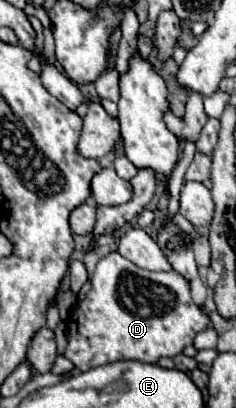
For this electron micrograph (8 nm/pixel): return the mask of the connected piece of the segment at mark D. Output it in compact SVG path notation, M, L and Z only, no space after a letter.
M117 251L107 255L97 263L97 271L93 275L93 287L87 299L83 299L75 315L69 319L69 343L65 349L65 357L81 371L89 371L99 365L115 363L115 361L143 361L157 363L161 357L175 357L187 345L193 343L195 335L209 325L209 317L197 307L189 293L189 283L177 271L149 271L141 269L129 259L121 257Z

